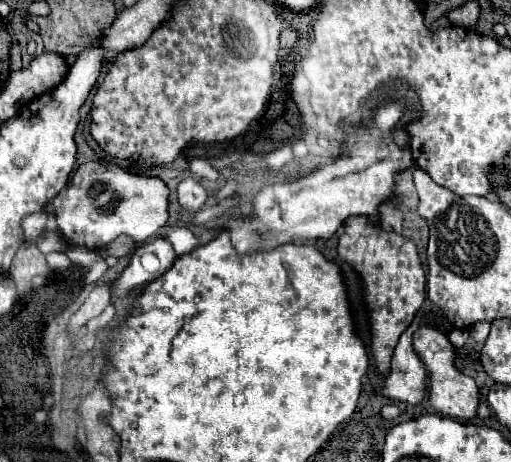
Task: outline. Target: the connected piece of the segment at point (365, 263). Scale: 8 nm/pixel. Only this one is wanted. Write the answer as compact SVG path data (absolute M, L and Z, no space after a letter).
M366 216L348 218L344 234L338 242L338 254L352 264L364 282L364 300L370 312L372 352L376 358L376 370L380 374L390 372L390 358L400 334L410 326L414 314L426 298L426 276L418 258L415 244L396 232L384 230L380 224L372 224Z

